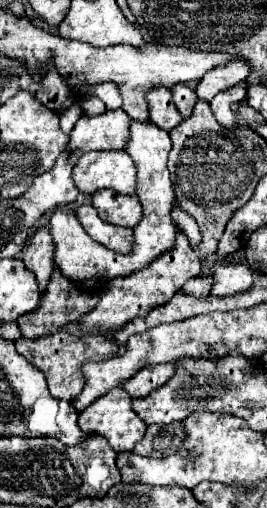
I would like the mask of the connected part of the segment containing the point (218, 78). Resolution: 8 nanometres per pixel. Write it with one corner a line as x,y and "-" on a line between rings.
236,60
236,62
230,62
228,66
222,66
222,68
214,68
212,72
208,72
198,88
196,88
196,94
200,100
206,100
210,102
218,92
224,92
228,90
230,86
242,82
250,72
246,70
246,64
242,60

